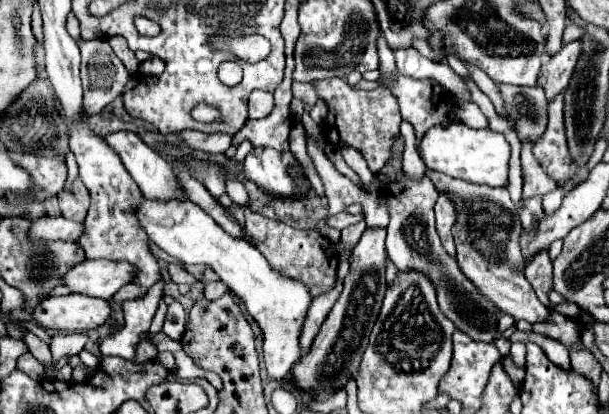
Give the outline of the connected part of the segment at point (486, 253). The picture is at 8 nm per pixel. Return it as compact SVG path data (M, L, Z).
M427 169L427 177L433 181L437 191L449 191L453 201L457 201L459 219L453 227L453 237L457 245L457 261L465 275L477 285L477 289L493 301L503 313L513 315L517 321L527 319L529 323L545 321L549 317L549 309L541 305L533 287L529 285L525 271L521 271L521 219L517 205L509 199L507 187L489 187L465 183L461 179L453 179L441 175L437 171Z

